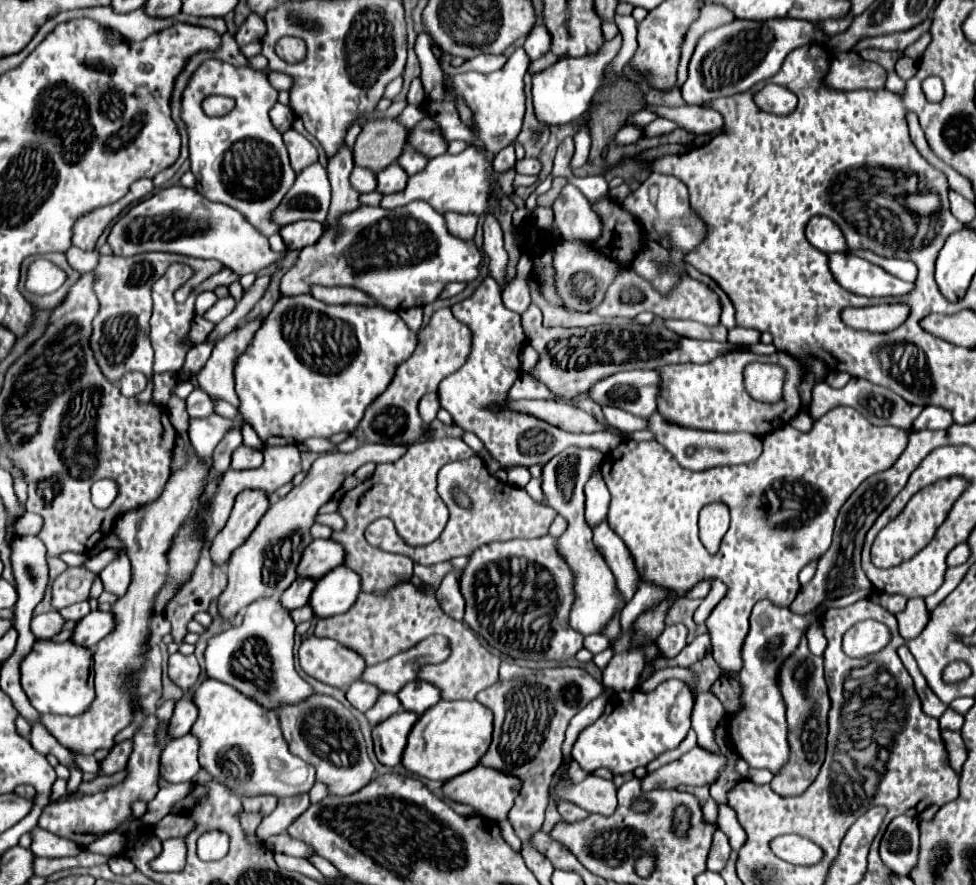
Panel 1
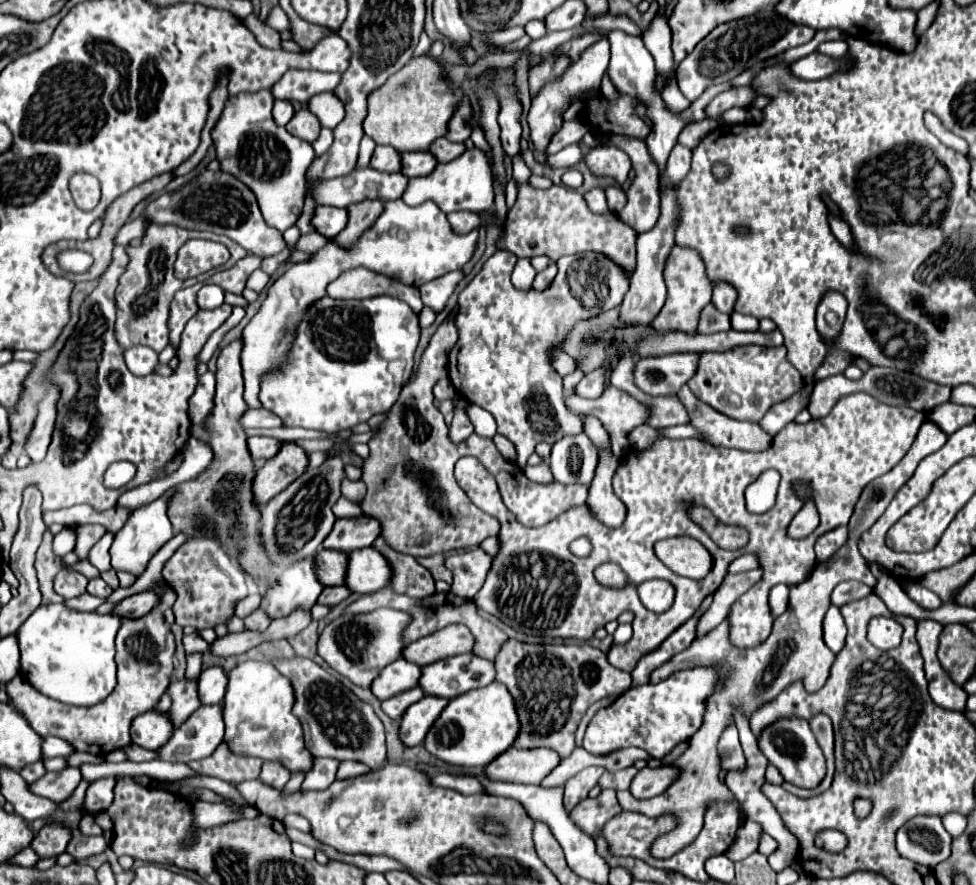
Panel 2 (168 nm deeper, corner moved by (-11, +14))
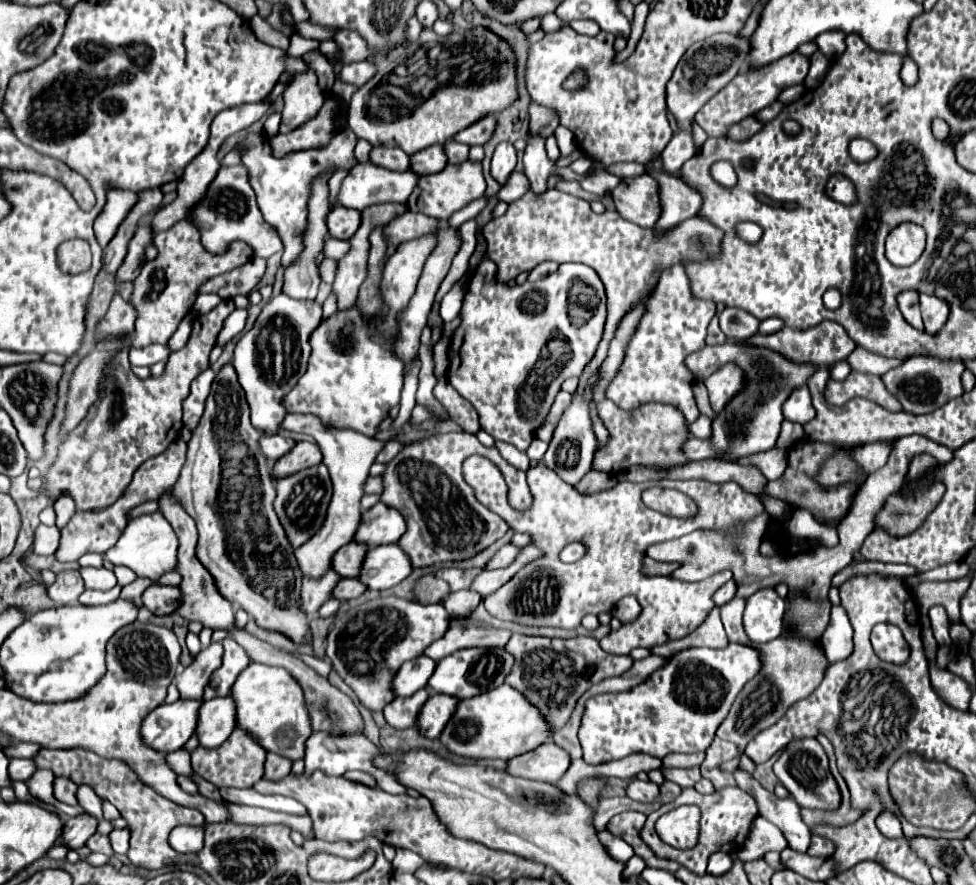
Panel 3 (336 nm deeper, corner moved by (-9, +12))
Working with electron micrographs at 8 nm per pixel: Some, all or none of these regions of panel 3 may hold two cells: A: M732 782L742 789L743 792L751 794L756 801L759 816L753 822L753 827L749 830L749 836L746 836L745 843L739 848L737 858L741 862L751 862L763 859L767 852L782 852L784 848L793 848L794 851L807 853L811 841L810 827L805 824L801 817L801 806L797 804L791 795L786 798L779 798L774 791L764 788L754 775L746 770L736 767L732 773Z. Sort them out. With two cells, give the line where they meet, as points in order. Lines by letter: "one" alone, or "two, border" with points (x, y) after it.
A: two, border (759, 815), (761, 814), (768, 819), (779, 830), (788, 846)

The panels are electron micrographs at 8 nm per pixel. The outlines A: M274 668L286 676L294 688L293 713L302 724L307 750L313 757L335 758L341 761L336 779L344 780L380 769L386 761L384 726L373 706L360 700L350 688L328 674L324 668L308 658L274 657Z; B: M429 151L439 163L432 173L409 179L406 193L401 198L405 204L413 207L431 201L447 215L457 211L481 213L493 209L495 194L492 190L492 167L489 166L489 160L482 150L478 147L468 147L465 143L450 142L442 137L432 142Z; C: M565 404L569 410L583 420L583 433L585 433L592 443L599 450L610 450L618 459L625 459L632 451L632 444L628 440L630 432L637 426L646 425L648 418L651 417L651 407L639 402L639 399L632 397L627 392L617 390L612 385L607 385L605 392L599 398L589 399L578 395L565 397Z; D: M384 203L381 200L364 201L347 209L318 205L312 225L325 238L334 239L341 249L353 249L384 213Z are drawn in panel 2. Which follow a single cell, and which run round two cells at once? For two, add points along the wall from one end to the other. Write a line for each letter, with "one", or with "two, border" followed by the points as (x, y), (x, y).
A: two, border (341, 761), (359, 761), (365, 763), (371, 769)
B: two, border (468, 148), (450, 161), (439, 163)
C: two, border (579, 415), (592, 414), (602, 424), (608, 436), (610, 450)
D: two, border (347, 209), (347, 223), (334, 238)

